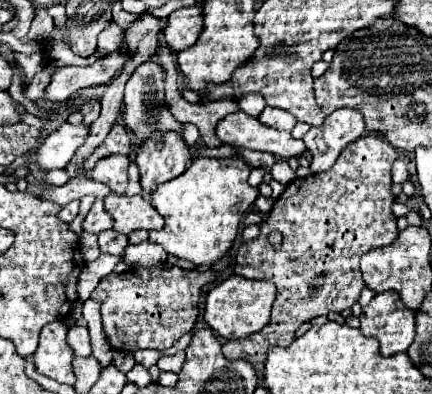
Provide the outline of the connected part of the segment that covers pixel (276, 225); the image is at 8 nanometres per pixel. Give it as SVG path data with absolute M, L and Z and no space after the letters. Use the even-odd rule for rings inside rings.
M366 135L350 143L350 147L342 151L342 155L336 159L336 163L328 171L308 175L304 179L296 177L294 181L288 183L284 193L276 199L268 219L260 225L260 235L240 245L238 257L236 257L236 269L234 269L236 275L252 277L252 279L266 279L276 285L278 295L272 305L272 311L274 311L272 321L256 335L250 335L240 341L226 341L222 345L222 355L226 355L226 359L230 361L244 359L250 365L262 365L266 361L266 351L274 345L288 347L294 341L296 329L302 323L318 315L328 315L332 311L342 313L346 309L352 309L352 305L360 297L360 291L366 287L362 273L358 269L360 257L366 251L384 247L398 237L396 217L390 211L394 203L394 195L390 191L392 163L398 157L400 153L382 135ZM274 231L282 235L280 245L268 243L268 235Z

